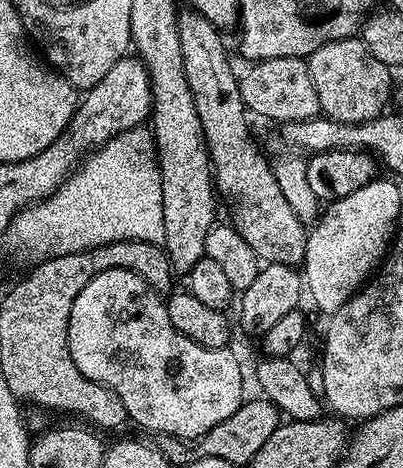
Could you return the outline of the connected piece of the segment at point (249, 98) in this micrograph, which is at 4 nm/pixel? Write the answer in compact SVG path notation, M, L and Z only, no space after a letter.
M269 58L252 63L248 68L251 69L239 76L244 109L255 111L267 120L277 120L282 125L313 120L320 115L317 90L313 90L306 59Z

